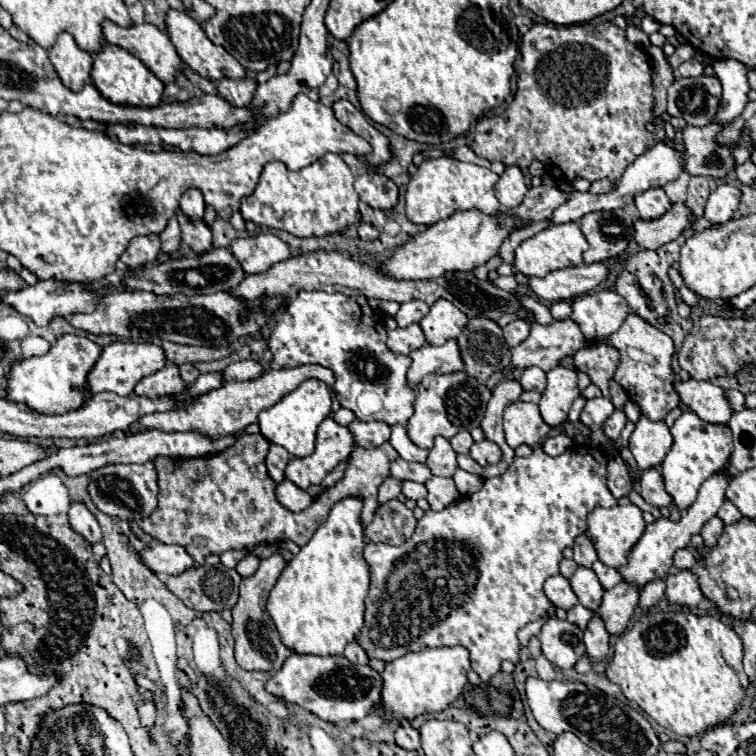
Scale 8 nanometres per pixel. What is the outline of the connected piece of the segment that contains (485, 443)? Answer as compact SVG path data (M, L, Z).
M482 440L478 444L474 444L470 448L470 456L480 464L480 466L488 466L488 464L498 464L502 460L502 452L498 448L498 444L490 442L490 440Z

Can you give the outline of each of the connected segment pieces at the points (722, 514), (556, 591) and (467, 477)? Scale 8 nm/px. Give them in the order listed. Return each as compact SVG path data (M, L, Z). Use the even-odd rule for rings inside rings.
M724 500L724 504L722 504L722 508L718 510L718 518L722 520L722 524L724 526L732 526L732 524L736 524L736 522L740 522L742 518L744 518L744 514L730 502L730 500Z
M560 574L546 580L544 594L548 596L548 600L552 600L552 604L556 604L556 608L568 610L570 606L578 604L578 598L576 598L570 582L564 576L560 576Z
M460 468L454 474L454 482L456 482L456 488L458 488L460 496L470 496L470 494L478 492L480 486L482 486L482 478L480 476L468 474L468 472L460 470Z

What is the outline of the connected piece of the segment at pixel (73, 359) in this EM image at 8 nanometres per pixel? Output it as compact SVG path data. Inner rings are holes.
M66 334L54 342L48 354L26 358L20 364L14 364L8 378L6 398L12 402L24 402L40 414L68 414L72 410L78 410L88 400L86 378L100 358L100 352L102 346L94 340L86 336Z

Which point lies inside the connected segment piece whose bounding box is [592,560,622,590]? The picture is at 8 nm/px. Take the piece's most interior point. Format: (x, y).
(608, 577)

